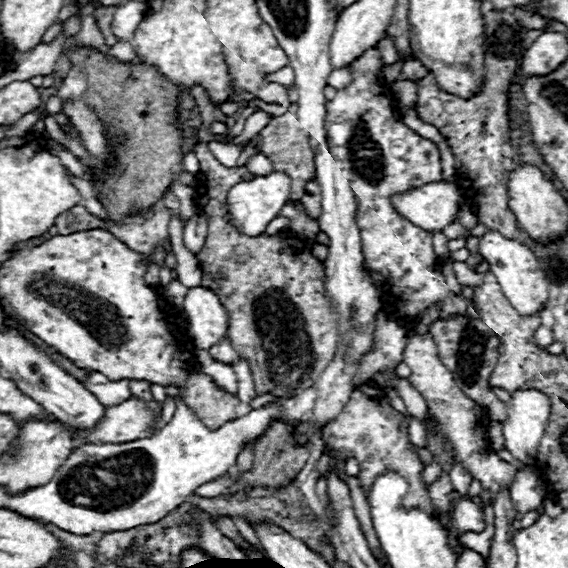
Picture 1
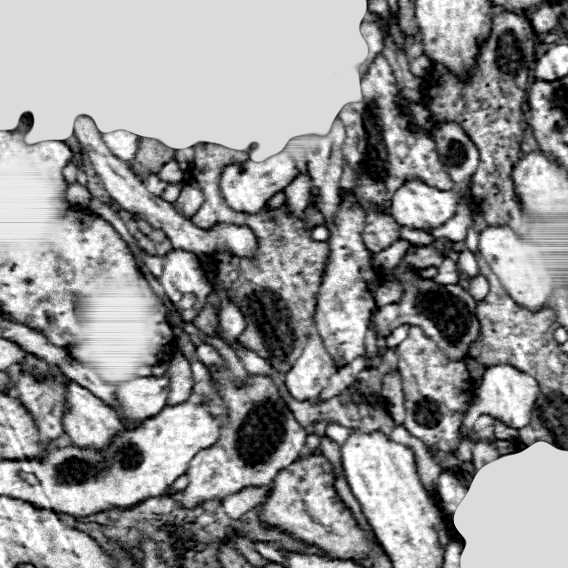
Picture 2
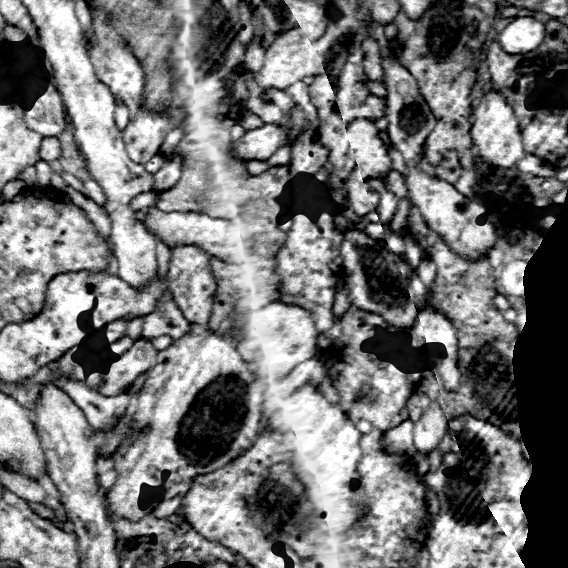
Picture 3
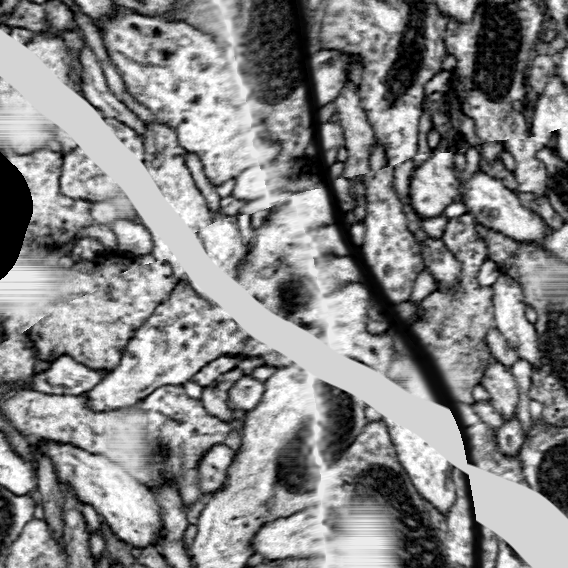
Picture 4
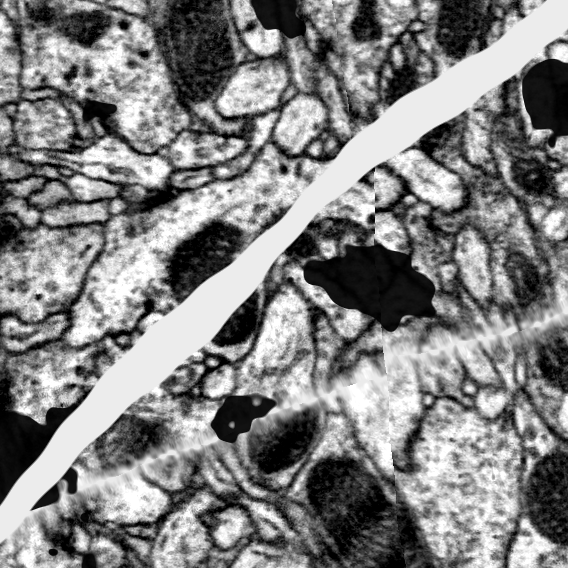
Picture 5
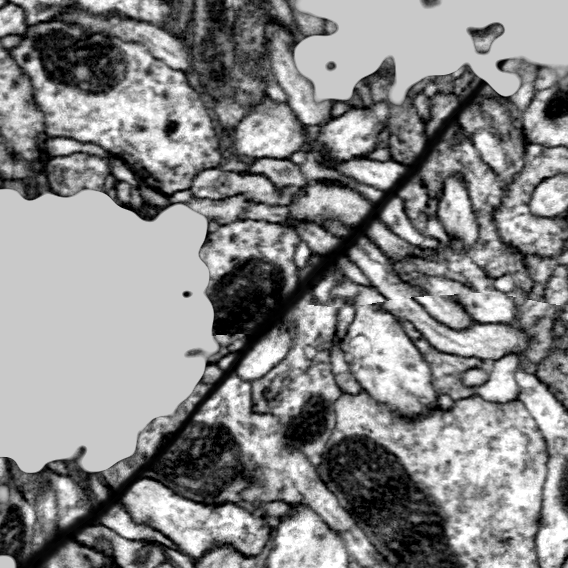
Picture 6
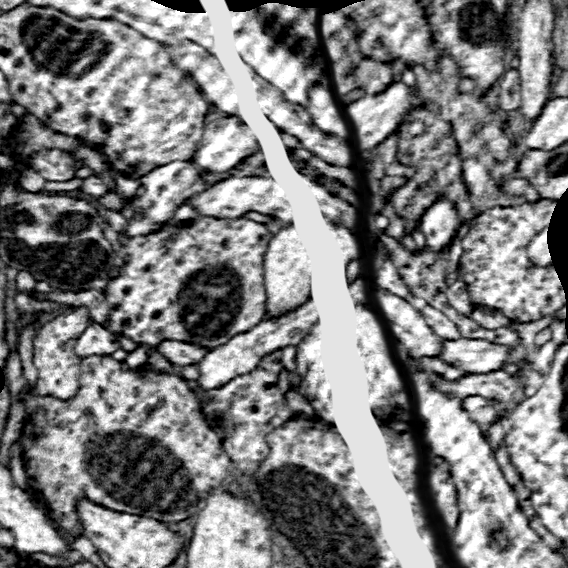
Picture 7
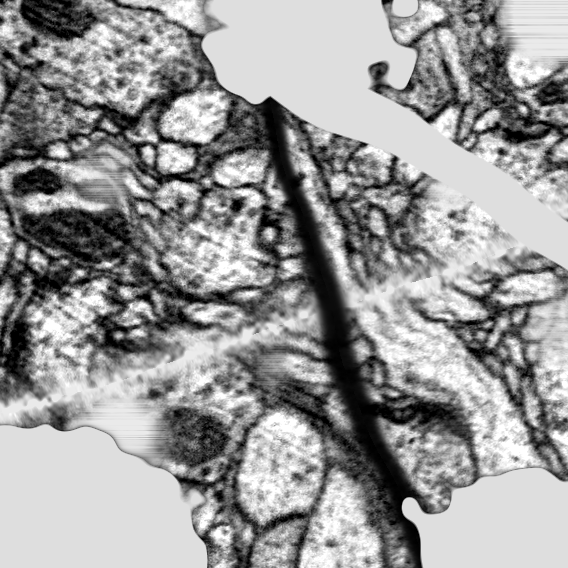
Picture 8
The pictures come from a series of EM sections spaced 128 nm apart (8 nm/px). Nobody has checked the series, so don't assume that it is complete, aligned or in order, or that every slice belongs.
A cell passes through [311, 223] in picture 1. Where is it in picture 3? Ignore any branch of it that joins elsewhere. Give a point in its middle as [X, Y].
[282, 157]

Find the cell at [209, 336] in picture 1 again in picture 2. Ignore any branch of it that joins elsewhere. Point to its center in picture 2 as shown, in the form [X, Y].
[185, 279]

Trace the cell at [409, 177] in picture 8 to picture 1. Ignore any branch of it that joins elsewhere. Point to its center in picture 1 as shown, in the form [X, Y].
[528, 411]

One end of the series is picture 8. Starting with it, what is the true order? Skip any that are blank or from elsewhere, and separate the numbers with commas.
8, 7, 6, 5, 4, 3, 2, 1

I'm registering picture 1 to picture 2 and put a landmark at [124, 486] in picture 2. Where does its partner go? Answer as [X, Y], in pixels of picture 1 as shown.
[135, 498]

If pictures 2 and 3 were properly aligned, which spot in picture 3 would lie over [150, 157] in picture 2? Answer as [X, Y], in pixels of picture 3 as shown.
[125, 145]

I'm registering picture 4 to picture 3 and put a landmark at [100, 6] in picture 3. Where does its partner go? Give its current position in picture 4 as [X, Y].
[169, 35]

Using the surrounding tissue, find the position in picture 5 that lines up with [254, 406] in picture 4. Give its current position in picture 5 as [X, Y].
[211, 401]

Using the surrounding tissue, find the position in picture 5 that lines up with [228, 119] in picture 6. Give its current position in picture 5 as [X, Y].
[201, 80]

